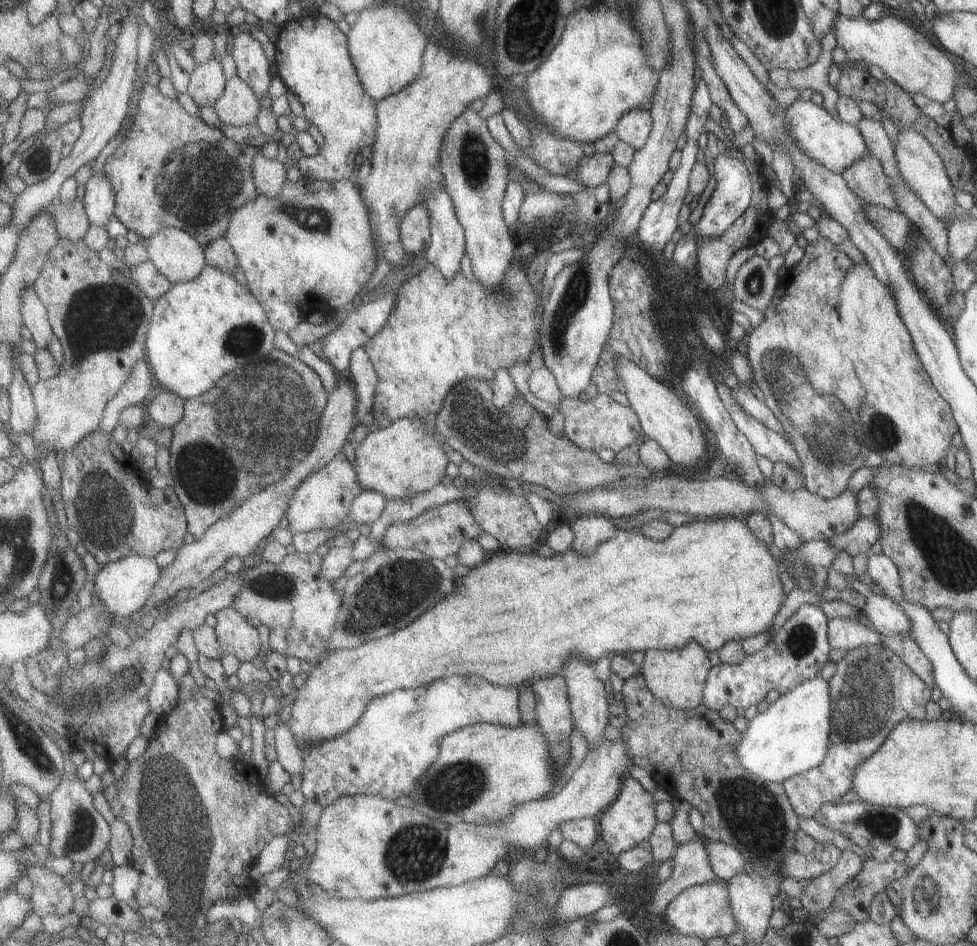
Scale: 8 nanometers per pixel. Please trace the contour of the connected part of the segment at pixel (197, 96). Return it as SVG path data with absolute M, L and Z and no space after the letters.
M213 57L207 64L195 66L187 93L198 107L213 107L223 96L227 81L221 62Z

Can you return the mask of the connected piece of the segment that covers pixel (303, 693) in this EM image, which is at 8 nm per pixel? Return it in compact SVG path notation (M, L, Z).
M719 517L684 523L673 527L671 534L660 541L648 539L635 530L621 529L611 540L601 543L591 555L578 553L573 548L547 558L540 558L533 551L507 552L502 550L489 555L481 564L470 569L467 575L462 577L462 583L452 593L442 598L432 609L424 612L415 624L411 623L409 628L403 628L399 632L395 631L395 634L391 634L391 636L387 635L380 639L367 641L354 649L334 650L319 664L312 666L308 671L307 682L298 689L298 695L291 706L291 717L287 726L300 740L300 749L302 749L313 743L334 739L339 734L349 731L362 718L366 708L380 696L389 695L399 689L426 687L443 677L473 675L496 685L529 688L530 683L536 678L561 673L566 662L575 655L588 661L595 661L602 656L629 655L636 650L643 652L647 649L677 648L691 641L695 641L707 653L713 650L718 651L726 642L741 641L742 638L754 636L770 628L771 620L777 614L785 598L777 575L777 567L778 564L770 553L769 546L755 538L747 525L741 520L736 520L735 517Z

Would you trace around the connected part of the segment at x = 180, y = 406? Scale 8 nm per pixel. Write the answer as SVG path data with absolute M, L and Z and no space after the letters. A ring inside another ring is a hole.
M162 390L149 404L146 410L161 428L171 428L183 418L186 400L171 391Z

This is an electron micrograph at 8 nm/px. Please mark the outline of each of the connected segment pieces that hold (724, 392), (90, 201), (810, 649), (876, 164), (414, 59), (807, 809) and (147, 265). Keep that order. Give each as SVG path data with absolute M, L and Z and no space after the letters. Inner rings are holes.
M717 383L715 386L716 393L728 410L733 424L747 439L757 457L765 456L772 463L783 463L788 467L799 469L800 472L801 463L792 444L788 444L780 434L769 430L745 413L732 401L731 391L723 383Z
M91 176L85 184L84 205L92 225L107 226L114 215L117 193L109 177Z
M804 603L760 650L744 655L737 664L712 666L704 682L700 703L717 712L723 705L745 710L748 706L757 706L769 690L785 694L803 681L817 676L832 650L827 640L826 622L825 614L817 604Z
M865 155L844 168L840 175L863 204L869 203L897 210L890 184L881 168L881 163L876 158Z
M375 4L363 9L347 34L350 55L366 91L377 101L402 91L414 82L424 67L429 36L405 6Z
M861 645L847 650L847 652L835 663L835 673L828 679L828 689L831 699L831 730L830 744L827 747L823 760L813 768L800 772L795 776L786 778L781 786L785 796L790 802L791 808L797 817L811 819L825 803L838 800L852 788L851 779L854 770L868 756L875 752L887 738L889 731L903 719L924 719L925 704L930 700L934 690L930 690L915 676L911 669L899 660L889 649L879 645Z
M149 259L136 267L133 267L127 274L140 286L140 289L147 293L154 301L163 296L175 284L169 280Z

